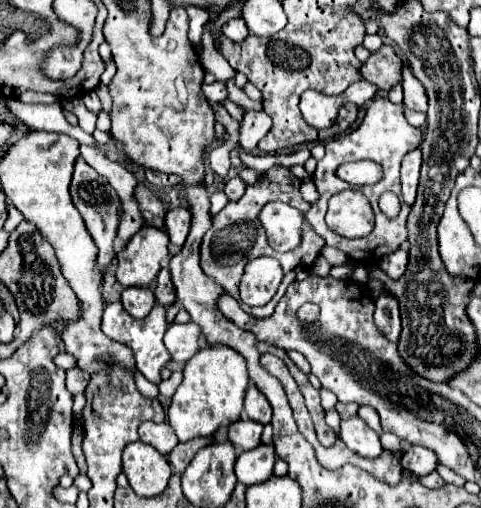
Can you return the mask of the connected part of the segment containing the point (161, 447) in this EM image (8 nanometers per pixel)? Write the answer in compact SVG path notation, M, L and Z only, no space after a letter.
M142 422L138 428L138 434L140 434L140 440L144 444L154 446L160 454L170 454L174 450L174 446L178 444L178 438L172 432L168 422L162 422L162 424Z

